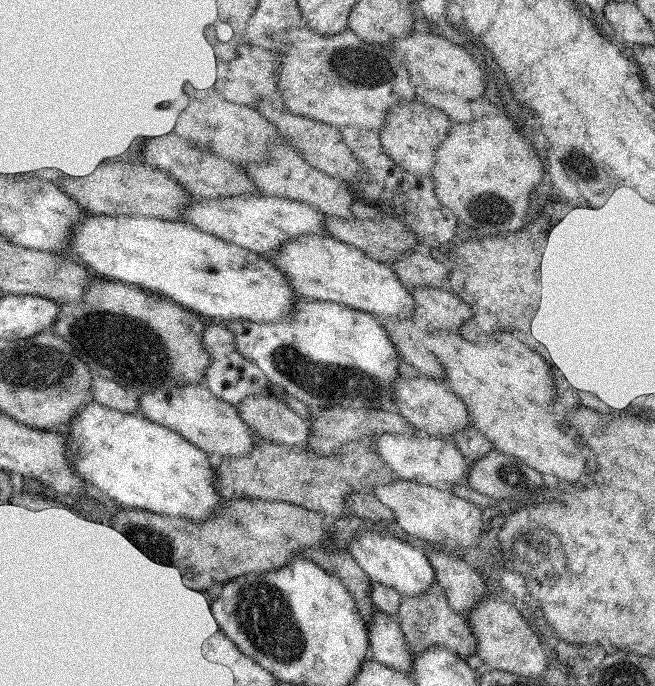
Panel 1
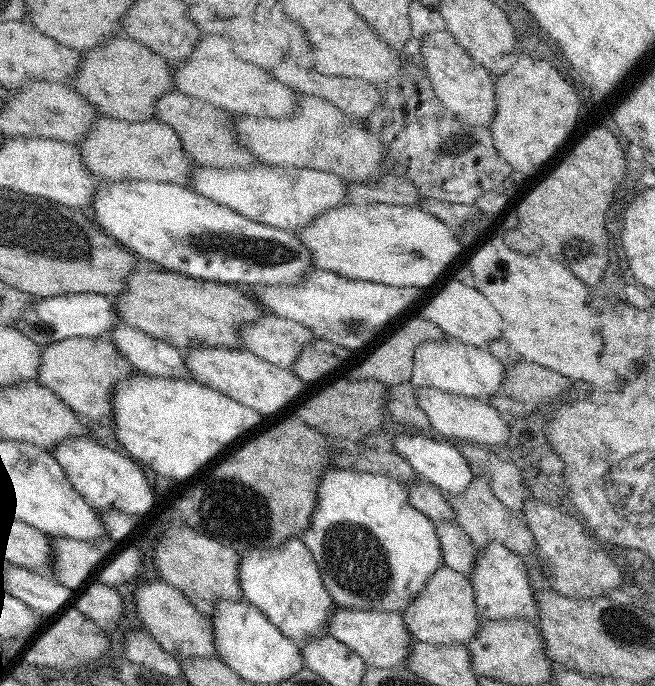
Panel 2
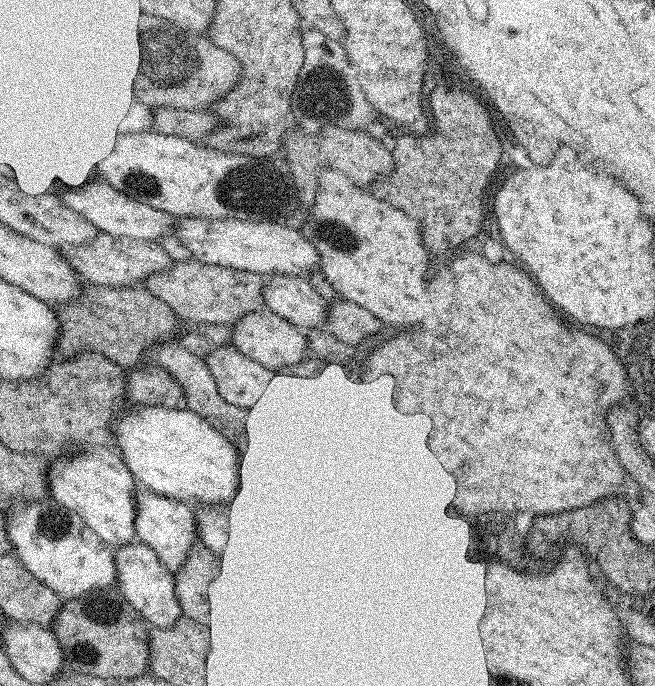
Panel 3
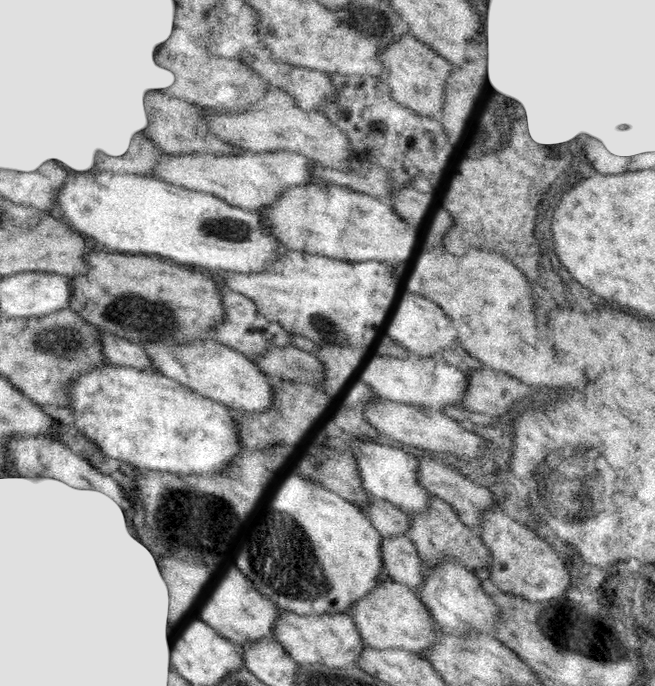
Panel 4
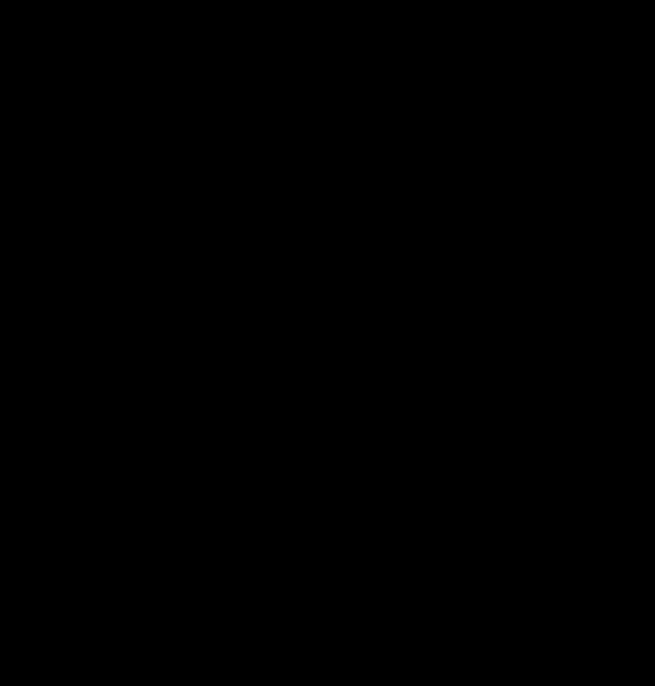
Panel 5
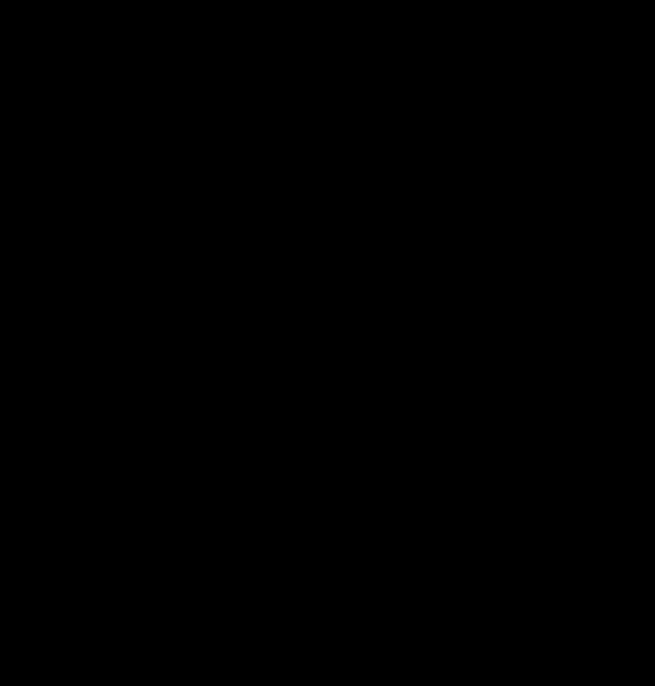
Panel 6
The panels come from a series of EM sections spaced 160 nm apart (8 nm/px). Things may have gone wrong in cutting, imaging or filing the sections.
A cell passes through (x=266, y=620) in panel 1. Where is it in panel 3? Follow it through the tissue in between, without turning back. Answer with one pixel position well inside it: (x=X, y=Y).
(x=177, y=453)

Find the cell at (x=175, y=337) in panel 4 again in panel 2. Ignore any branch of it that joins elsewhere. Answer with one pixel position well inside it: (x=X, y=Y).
(x=174, y=308)

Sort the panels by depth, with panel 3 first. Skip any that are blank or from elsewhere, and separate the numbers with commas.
3, 2, 4, 1

